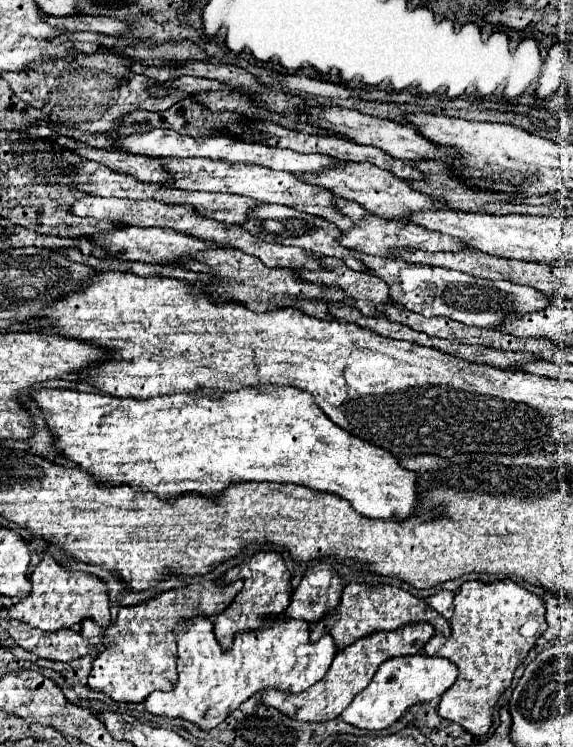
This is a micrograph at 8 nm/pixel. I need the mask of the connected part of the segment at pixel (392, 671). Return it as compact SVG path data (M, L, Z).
M414 654L414 656L396 656L394 660L386 660L382 668L374 674L370 684L350 702L350 706L340 714L352 726L366 730L384 730L392 722L396 722L406 708L418 702L438 700L454 682L456 682L456 664L438 656Z

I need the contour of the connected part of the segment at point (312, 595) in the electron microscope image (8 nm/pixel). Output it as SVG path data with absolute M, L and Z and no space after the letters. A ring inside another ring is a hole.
M320 562L304 574L302 582L292 592L284 618L300 618L306 622L320 620L326 612L336 610L342 590L344 584L340 574L326 562Z

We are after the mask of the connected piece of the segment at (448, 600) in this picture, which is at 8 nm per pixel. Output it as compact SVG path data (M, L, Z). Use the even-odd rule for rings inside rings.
M440 590L440 592L436 592L436 594L432 594L432 596L426 598L426 602L434 610L438 610L444 618L452 616L452 600L454 600L454 592L452 590Z

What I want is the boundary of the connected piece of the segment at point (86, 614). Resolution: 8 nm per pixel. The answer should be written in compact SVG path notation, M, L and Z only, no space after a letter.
M44 554L42 562L30 574L30 582L32 582L30 596L22 598L18 604L8 608L8 614L12 618L28 622L32 628L50 630L50 632L60 628L72 628L84 618L92 618L100 626L110 624L108 584L102 578L88 572L74 572L58 564L52 554Z

